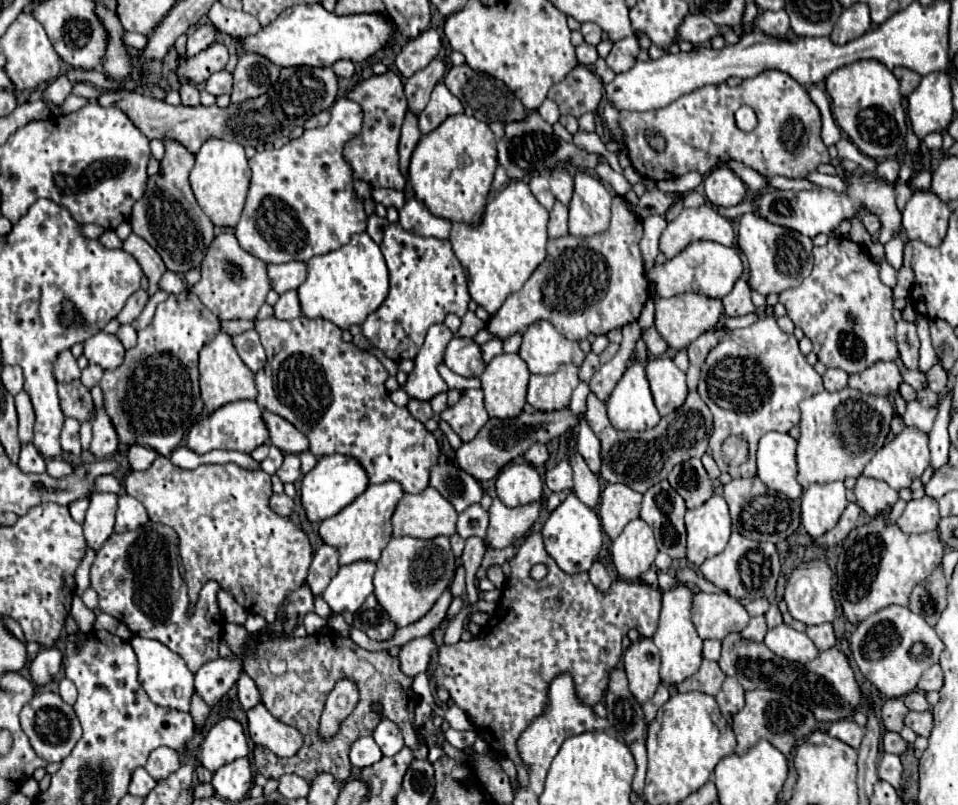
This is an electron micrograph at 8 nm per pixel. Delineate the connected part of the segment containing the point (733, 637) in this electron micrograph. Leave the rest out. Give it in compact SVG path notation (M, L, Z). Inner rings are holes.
M729 633L723 639L723 651L719 659L719 667L725 675L735 677L745 691L749 689L771 689L777 693L785 693L793 701L811 709L817 721L839 721L851 719L853 711L859 707L863 693L855 681L853 669L847 657L837 649L821 651L809 663L795 663L783 657L777 657L767 649L765 643L753 643L743 639L739 633Z

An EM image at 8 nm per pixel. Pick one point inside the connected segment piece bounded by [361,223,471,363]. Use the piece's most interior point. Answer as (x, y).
(427, 281)

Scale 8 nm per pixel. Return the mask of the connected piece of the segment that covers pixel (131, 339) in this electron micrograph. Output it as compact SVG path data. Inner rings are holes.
M121 325L117 331L117 339L123 343L125 349L131 349L137 343L137 333L131 325Z

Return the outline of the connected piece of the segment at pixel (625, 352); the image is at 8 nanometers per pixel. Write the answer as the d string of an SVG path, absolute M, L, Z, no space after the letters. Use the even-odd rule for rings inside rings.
M629 323L623 327L623 341L619 345L619 351L615 353L615 357L609 363L601 365L601 369L589 381L591 391L599 399L603 399L603 401L609 399L611 391L619 383L619 379L623 377L627 365L631 363L631 355L633 355L633 349L635 349L635 343L639 337L641 337L641 329L637 323Z

